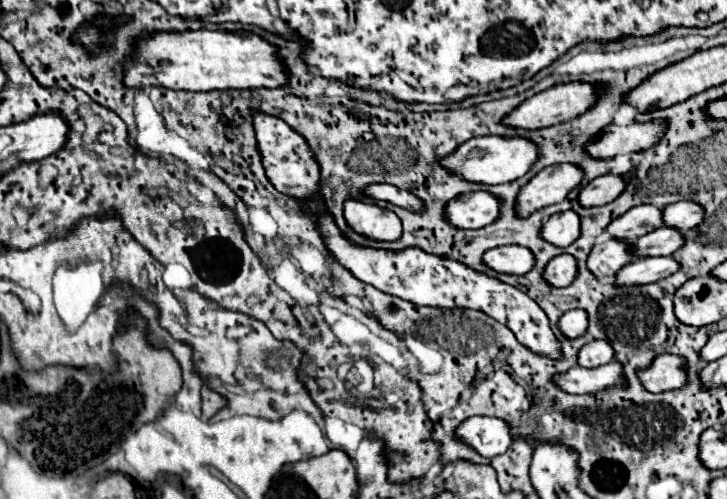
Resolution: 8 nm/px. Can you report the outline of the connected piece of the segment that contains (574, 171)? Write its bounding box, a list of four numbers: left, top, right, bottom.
[516,164,582,218]

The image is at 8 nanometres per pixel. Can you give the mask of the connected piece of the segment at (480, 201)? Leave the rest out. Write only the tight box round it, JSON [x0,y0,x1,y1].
[444,190,500,230]

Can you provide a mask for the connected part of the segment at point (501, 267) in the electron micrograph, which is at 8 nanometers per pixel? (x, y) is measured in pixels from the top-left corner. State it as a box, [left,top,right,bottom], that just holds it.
[482,246,534,276]

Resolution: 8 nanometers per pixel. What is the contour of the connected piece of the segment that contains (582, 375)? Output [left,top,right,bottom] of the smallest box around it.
[552,362,622,394]

